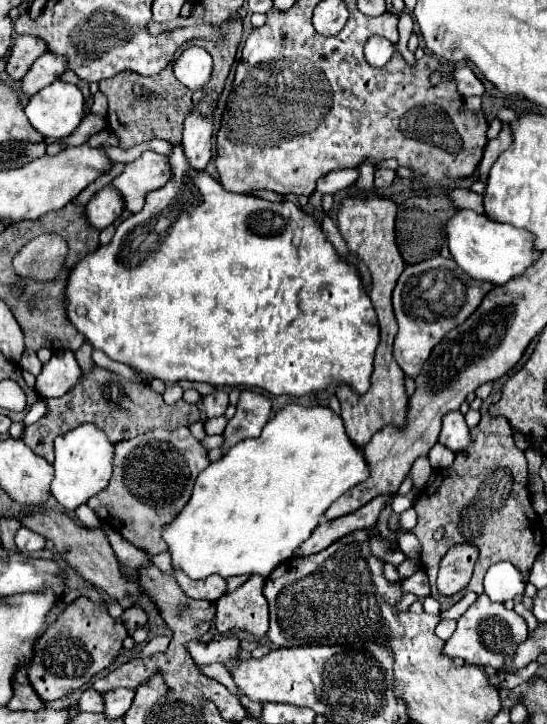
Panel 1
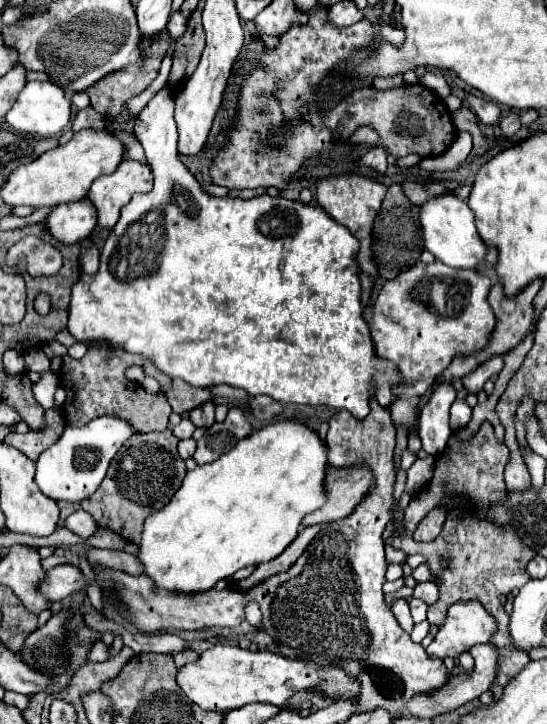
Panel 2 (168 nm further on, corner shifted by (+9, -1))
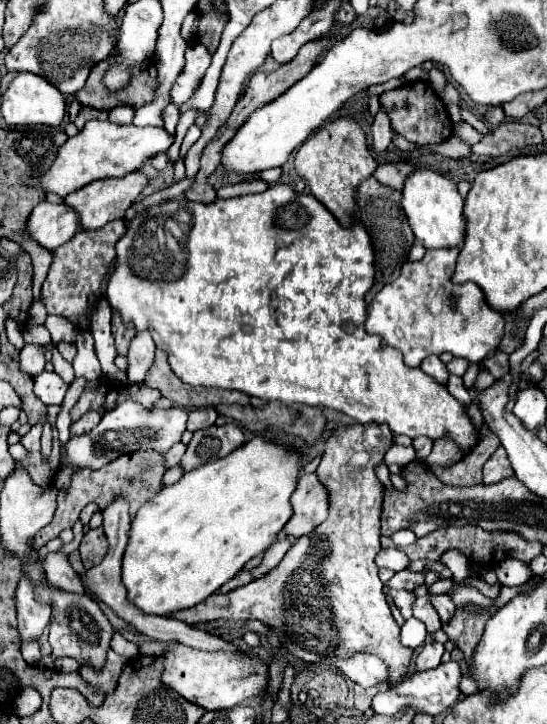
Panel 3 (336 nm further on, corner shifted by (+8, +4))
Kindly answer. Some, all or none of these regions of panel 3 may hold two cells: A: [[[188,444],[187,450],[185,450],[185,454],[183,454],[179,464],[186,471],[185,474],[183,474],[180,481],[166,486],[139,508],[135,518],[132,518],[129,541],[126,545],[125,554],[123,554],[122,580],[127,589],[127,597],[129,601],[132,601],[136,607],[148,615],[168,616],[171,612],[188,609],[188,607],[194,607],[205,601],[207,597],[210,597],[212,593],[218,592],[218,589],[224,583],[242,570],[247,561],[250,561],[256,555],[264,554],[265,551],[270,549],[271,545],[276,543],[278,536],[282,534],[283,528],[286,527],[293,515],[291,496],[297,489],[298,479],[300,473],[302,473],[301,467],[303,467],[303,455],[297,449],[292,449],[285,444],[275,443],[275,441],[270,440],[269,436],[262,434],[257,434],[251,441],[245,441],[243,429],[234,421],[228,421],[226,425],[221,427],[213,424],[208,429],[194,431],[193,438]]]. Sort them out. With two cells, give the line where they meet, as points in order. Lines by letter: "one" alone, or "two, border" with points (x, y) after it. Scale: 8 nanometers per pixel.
A: two, border (246, 442), (224, 456), (205, 462), (186, 472)

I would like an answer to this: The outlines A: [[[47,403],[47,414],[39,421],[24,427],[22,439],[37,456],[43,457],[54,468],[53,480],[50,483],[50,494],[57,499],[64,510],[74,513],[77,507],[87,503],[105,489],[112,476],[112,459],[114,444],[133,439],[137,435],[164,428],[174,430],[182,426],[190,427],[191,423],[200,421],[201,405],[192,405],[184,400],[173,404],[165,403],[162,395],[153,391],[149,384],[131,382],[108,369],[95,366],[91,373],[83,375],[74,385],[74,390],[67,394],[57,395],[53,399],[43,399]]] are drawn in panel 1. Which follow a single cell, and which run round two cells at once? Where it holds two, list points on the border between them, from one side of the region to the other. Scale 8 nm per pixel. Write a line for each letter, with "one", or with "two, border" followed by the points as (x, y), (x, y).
A: two, border (113, 444), (94, 424), (79, 424), (71, 430), (62, 432), (54, 439), (52, 463)

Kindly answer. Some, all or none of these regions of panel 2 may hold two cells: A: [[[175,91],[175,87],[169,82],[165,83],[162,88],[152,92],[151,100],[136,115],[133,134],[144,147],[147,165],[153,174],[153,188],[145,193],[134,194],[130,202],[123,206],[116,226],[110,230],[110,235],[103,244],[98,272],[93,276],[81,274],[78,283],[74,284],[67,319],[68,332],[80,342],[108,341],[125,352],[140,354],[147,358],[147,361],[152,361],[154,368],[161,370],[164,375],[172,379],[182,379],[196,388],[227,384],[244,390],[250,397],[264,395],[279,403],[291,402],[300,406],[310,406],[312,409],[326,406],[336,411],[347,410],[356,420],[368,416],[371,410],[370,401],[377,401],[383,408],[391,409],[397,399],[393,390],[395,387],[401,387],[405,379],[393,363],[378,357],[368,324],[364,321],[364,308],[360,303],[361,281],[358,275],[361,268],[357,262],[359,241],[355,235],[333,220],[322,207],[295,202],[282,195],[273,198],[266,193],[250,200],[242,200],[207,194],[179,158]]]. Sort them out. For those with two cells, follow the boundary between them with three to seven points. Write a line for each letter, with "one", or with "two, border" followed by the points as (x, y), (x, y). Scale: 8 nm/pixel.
A: one

